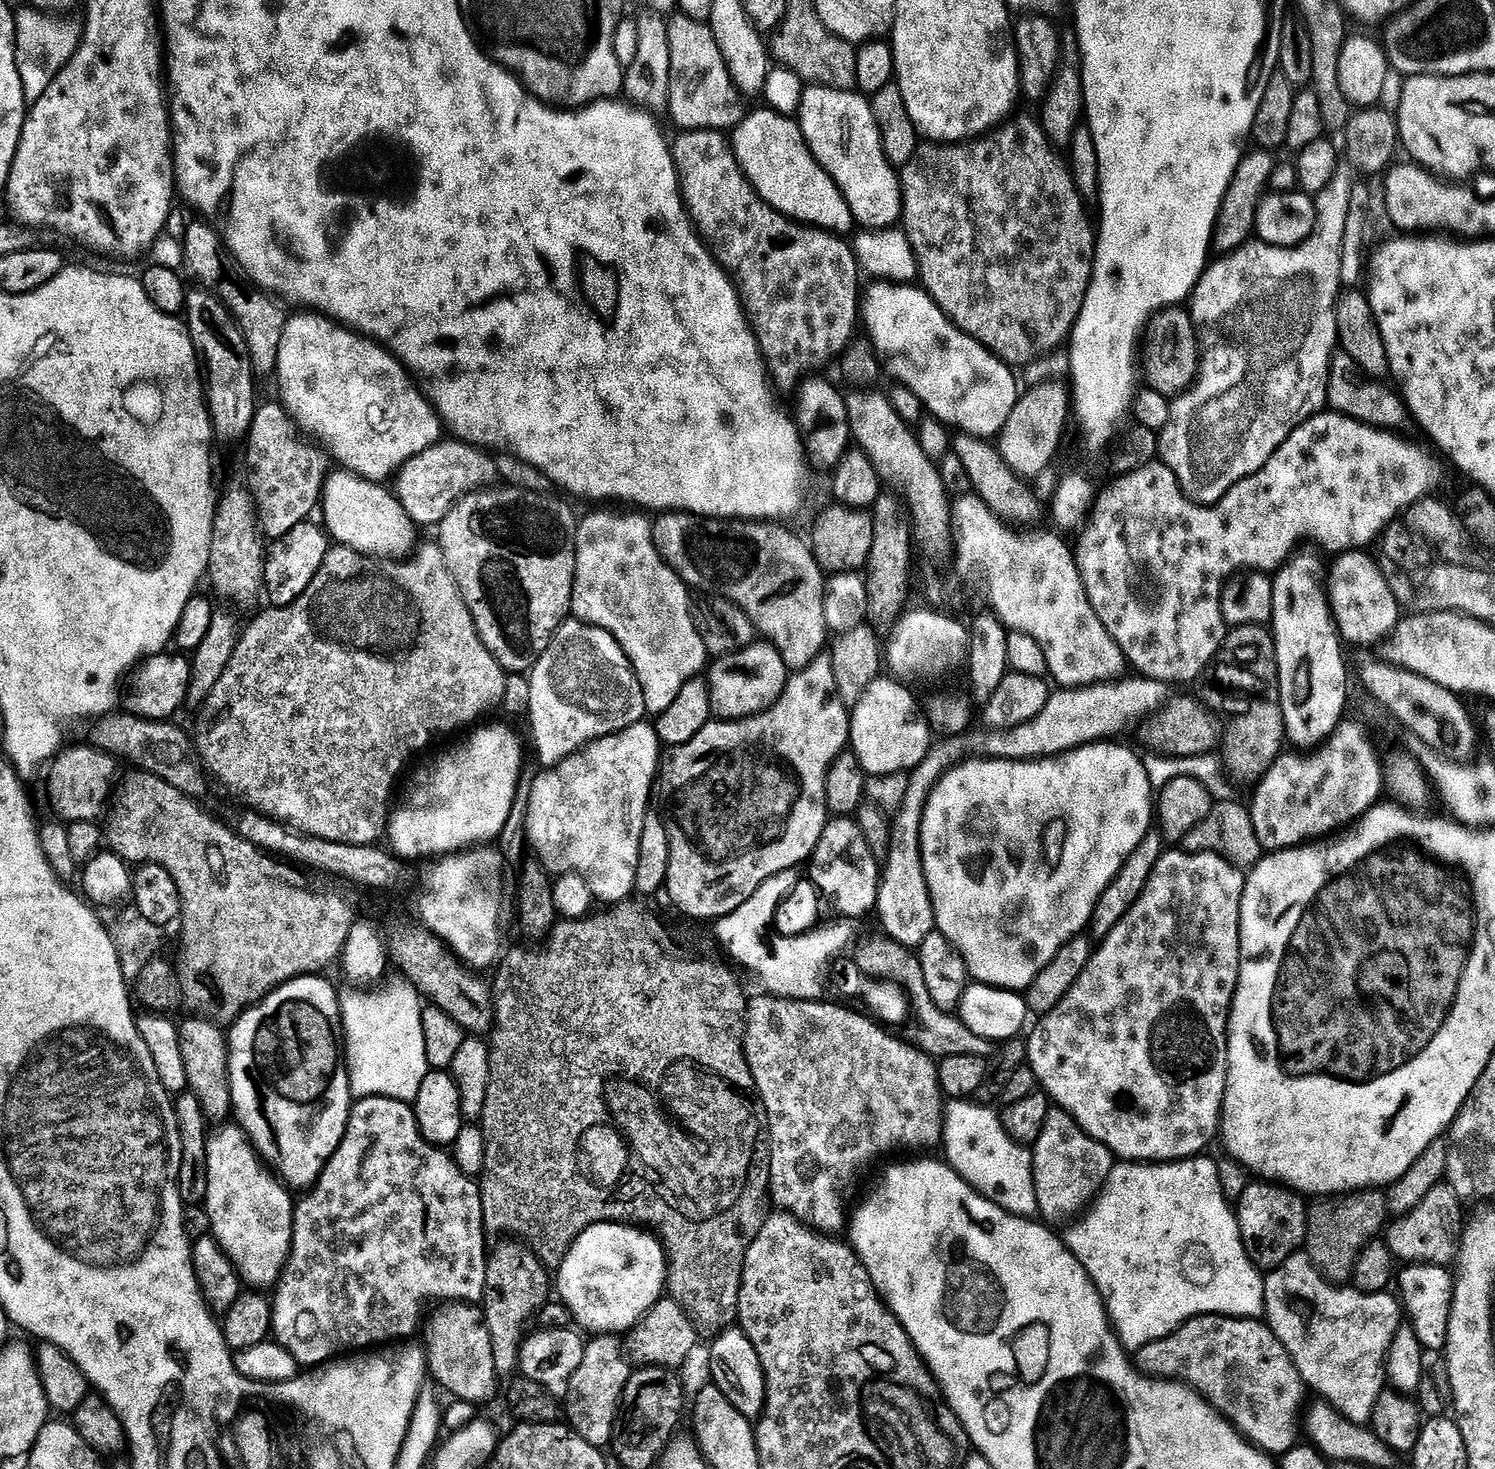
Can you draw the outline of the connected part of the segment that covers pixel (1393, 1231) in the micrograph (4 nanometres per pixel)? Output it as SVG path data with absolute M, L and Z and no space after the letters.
M1441 1182L1410 1210L1410 1214L1393 1219L1386 1228L1386 1243L1397 1261L1405 1260L1405 1265L1413 1264L1438 1264L1451 1265L1456 1251L1462 1248L1461 1233L1466 1223L1462 1201L1456 1191L1447 1183Z

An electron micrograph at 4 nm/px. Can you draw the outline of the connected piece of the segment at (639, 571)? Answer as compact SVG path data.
M600 512L597 516L586 517L577 526L576 536L574 532L576 577L572 583L570 612L575 619L598 626L616 639L632 663L639 691L644 691L645 706L652 714L659 714L674 702L688 682L705 671L710 648L701 636L694 616L692 620L688 613L688 585L662 555L657 537L652 535L653 521L644 517L647 515L636 515L640 516L607 516Z

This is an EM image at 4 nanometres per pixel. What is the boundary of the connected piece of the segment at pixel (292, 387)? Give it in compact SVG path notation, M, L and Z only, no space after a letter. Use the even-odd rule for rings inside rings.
M300 314L300 315L304 315L304 316L296 316L296 317L294 317L294 318L293 318L293 320L292 320L292 317L291 317L291 319L289 319L289 320L288 320L288 321L287 321L287 323L285 323L285 325L284 325L284 332L283 332L283 333L282 333L282 334L281 334L281 338L280 338L280 345L279 345L279 346L278 346L278 354L277 354L277 364L276 364L276 370L275 370L275 375L274 375L274 383L275 383L275 382L276 382L276 384L277 384L277 386L278 386L278 387L280 387L280 396L278 396L278 400L279 400L279 403L280 403L280 404L282 404L282 405L283 405L283 408L284 408L284 410L285 410L285 411L286 411L286 412L287 412L287 413L288 413L288 415L289 415L289 416L290 416L290 417L291 417L291 419L292 419L292 420L293 420L293 421L295 421L295 423L296 423L296 424L297 424L297 425L298 425L298 428L299 428L299 431L300 431L300 432L301 432L301 433L302 433L302 431L304 431L304 432L309 432L309 434L310 434L310 435L312 435L312 436L316 436L316 435L317 435L317 436L316 436L316 438L317 438L317 440L318 440L318 441L320 441L320 442L321 442L321 444L322 444L322 445L323 445L323 446L324 446L324 447L325 447L325 448L326 448L326 449L327 449L327 450L328 450L328 451L329 451L329 452L330 452L330 453L331 453L331 454L332 454L332 456L333 456L333 458L334 458L334 459L335 459L335 460L336 460L336 461L337 461L337 462L338 462L338 463L339 463L339 464L340 464L340 465L341 465L341 466L340 466L340 468L341 468L341 469L344 469L344 470L347 470L347 471L348 471L348 472L349 472L349 473L351 473L351 475L354 475L354 476L356 476L356 477L359 477L359 478L360 478L360 479L361 479L361 480L363 480L363 481L365 481L365 482L384 482L384 479L386 479L386 478L387 478L387 476L388 476L388 479L389 479L389 478L392 478L392 477L395 477L395 475L396 475L396 473L397 473L397 472L399 472L399 471L400 471L400 468L401 468L401 467L402 467L402 465L403 465L403 464L405 464L405 462L407 462L407 460L409 460L409 459L410 459L410 457L411 457L411 456L416 456L416 455L417 455L417 454L418 454L418 453L419 453L419 452L420 452L420 450L421 450L421 445L424 445L424 446L431 446L431 445L433 445L433 444L435 444L435 443L437 443L437 441L439 441L439 440L440 440L440 439L441 439L441 436L440 436L440 432L441 432L441 433L442 433L442 424L441 424L441 421L440 421L440 420L439 420L439 419L438 419L438 417L437 417L437 415L436 415L436 413L435 413L435 411L434 411L434 410L433 410L433 408L432 408L432 406L431 406L431 405L430 405L430 404L429 404L429 403L428 403L428 401L427 401L427 399L425 399L425 397L424 397L424 396L423 396L423 395L422 395L422 392L421 392L421 389L420 389L420 388L419 388L419 387L416 387L416 386L413 386L413 388L411 388L411 386L410 386L410 385L408 385L408 380L409 380L409 381L410 381L410 376L409 376L409 373L408 373L408 372L407 372L407 371L405 371L405 369L404 369L404 368L403 368L403 367L401 367L401 365L400 365L400 364L399 364L399 363L398 363L398 361L397 361L397 359L396 359L396 357L395 357L395 356L393 356L393 355L392 355L392 353L391 353L391 351L388 351L388 350L385 350L385 349L384 349L384 348L383 348L383 347L381 347L381 345L380 345L380 344L379 344L379 343L376 343L376 342L373 342L373 341L371 341L371 340L369 340L369 339L367 339L367 338L365 338L365 337L363 337L363 336L361 336L361 335L359 335L359 334L357 334L357 333L356 333L356 332L355 332L355 331L352 331L352 330L345 330L345 329L344 329L344 328L343 328L343 327L340 327L340 326L337 326L337 325L336 325L336 324L335 324L335 323L333 323L333 321L332 321L332 320L331 320L331 319L328 319L328 318L321 318L321 317L320 317L320 316L319 316L319 315L316 315L316 314ZM395 420L401 420L401 424L400 424L400 428L401 428L401 430L402 430L402 431L404 431L404 432L405 432L405 434L406 434L406 435L408 435L408 436L417 436L417 438L418 438L418 439L420 439L420 440L421 440L421 441L420 441L420 442L419 442L419 443L420 443L420 444L421 444L421 445L420 445L420 444L419 444L419 443L417 443L417 444L412 444L412 445L410 445L410 446L409 446L409 448L408 448L408 444L407 444L407 442L406 442L406 441L404 441L404 440L396 440L396 441L394 441L394 442L393 442L393 444L392 444L392 448L388 448L388 427L390 427L390 426L391 426L391 424L392 424L392 423L394 423L394 422L395 422Z

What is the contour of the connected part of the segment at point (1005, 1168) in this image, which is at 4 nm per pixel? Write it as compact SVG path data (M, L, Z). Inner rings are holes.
M971 1099L953 1100L945 1107L942 1149L948 1155L948 1167L953 1168L975 1192L1011 1216L1035 1217L1038 1209L1031 1151L1008 1137L998 1112L972 1103L976 1102Z

